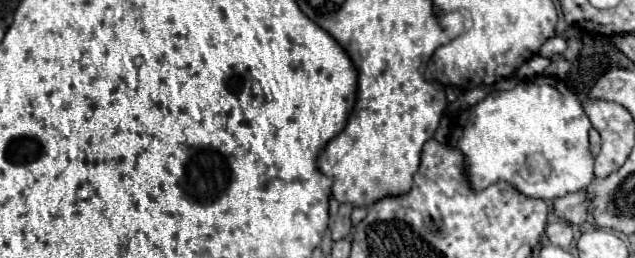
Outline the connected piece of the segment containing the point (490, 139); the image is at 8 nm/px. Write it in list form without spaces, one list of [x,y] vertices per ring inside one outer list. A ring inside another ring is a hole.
[[[539,75],[519,81],[509,91],[491,91],[483,101],[459,113],[451,133],[451,147],[459,147],[463,151],[467,175],[475,191],[503,179],[529,197],[555,199],[579,191],[593,181],[593,155],[589,153],[591,121],[585,115],[579,99],[567,91],[569,89],[563,81],[551,75]]]

